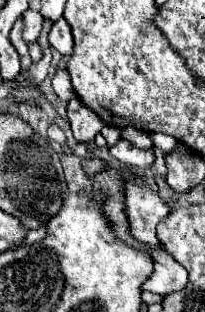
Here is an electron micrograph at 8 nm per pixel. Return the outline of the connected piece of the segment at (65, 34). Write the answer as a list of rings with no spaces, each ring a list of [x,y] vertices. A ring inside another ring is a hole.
[[[63,17],[59,21],[55,21],[53,29],[49,31],[49,45],[55,51],[59,51],[63,57],[71,57],[73,37],[71,37],[71,27],[67,25],[67,21]]]

